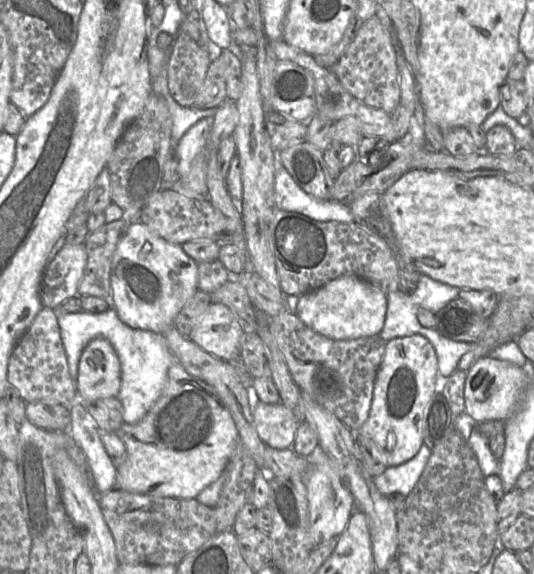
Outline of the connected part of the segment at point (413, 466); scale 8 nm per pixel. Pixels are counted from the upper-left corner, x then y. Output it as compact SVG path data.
M422 444L417 454L407 462L387 467L383 473L374 477L377 489L385 496L399 492L408 496L417 484L431 455L431 450Z

